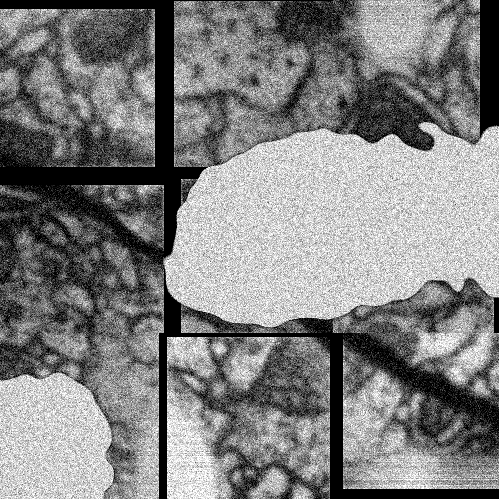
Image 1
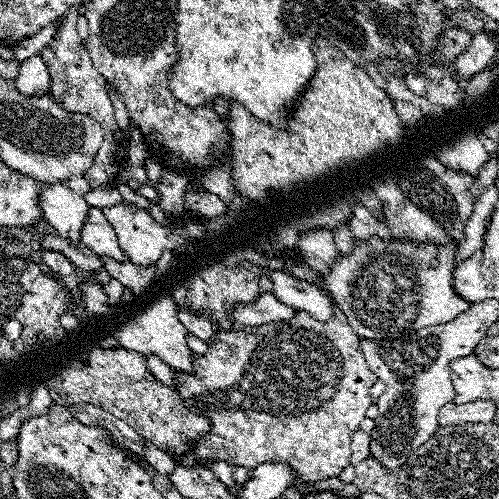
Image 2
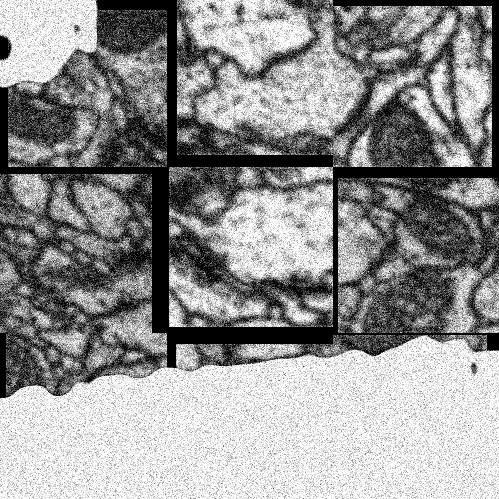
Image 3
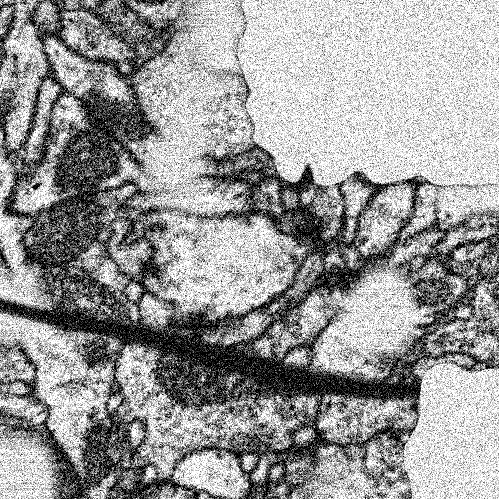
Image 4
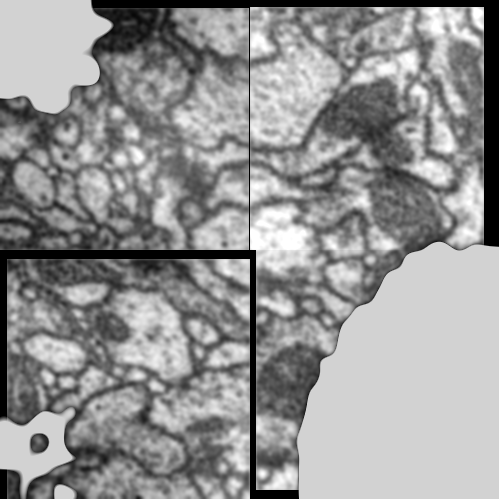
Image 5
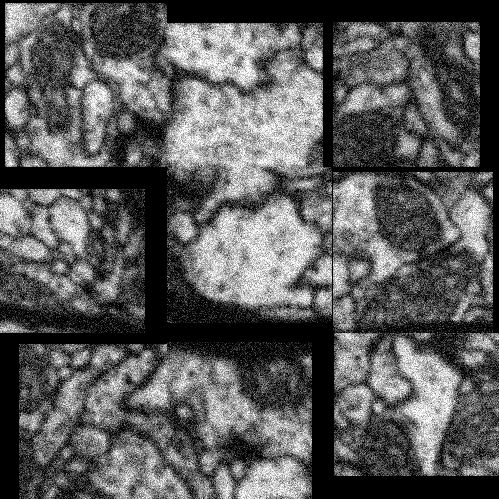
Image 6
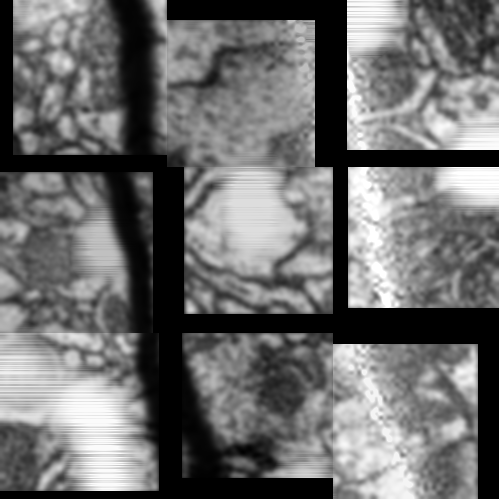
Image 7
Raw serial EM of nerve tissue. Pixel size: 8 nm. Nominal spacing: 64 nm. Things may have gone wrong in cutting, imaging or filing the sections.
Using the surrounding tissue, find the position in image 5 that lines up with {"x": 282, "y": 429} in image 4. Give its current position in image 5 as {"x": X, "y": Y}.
{"x": 227, "y": 464}

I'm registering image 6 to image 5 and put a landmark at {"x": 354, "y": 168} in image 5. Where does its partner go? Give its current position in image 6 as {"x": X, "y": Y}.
{"x": 361, "y": 183}

